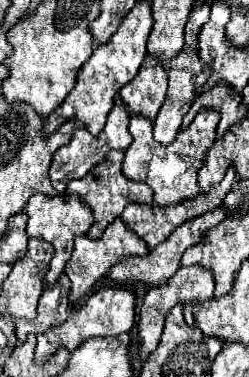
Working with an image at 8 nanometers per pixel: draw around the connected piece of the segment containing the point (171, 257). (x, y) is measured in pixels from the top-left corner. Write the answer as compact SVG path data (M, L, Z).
M217 208L217 210L213 210L213 212L207 212L207 214L197 216L197 218L193 218L193 220L187 220L185 224L181 224L179 228L175 228L175 230L171 232L171 236L169 236L165 242L161 242L157 248L153 248L151 254L147 254L147 256L143 256L143 258L139 258L139 260L137 260L137 258L129 258L129 260L125 260L125 262L115 264L115 266L109 270L109 278L111 278L113 282L117 282L119 286L125 286L125 284L131 282L131 280L143 282L143 284L147 284L149 288L155 288L155 286L159 286L159 284L165 284L165 282L179 270L179 260L181 260L183 252L185 252L187 248L199 244L199 240L203 240L203 232L207 232L209 228L215 228L215 224L221 224L223 220L225 220L225 208Z

